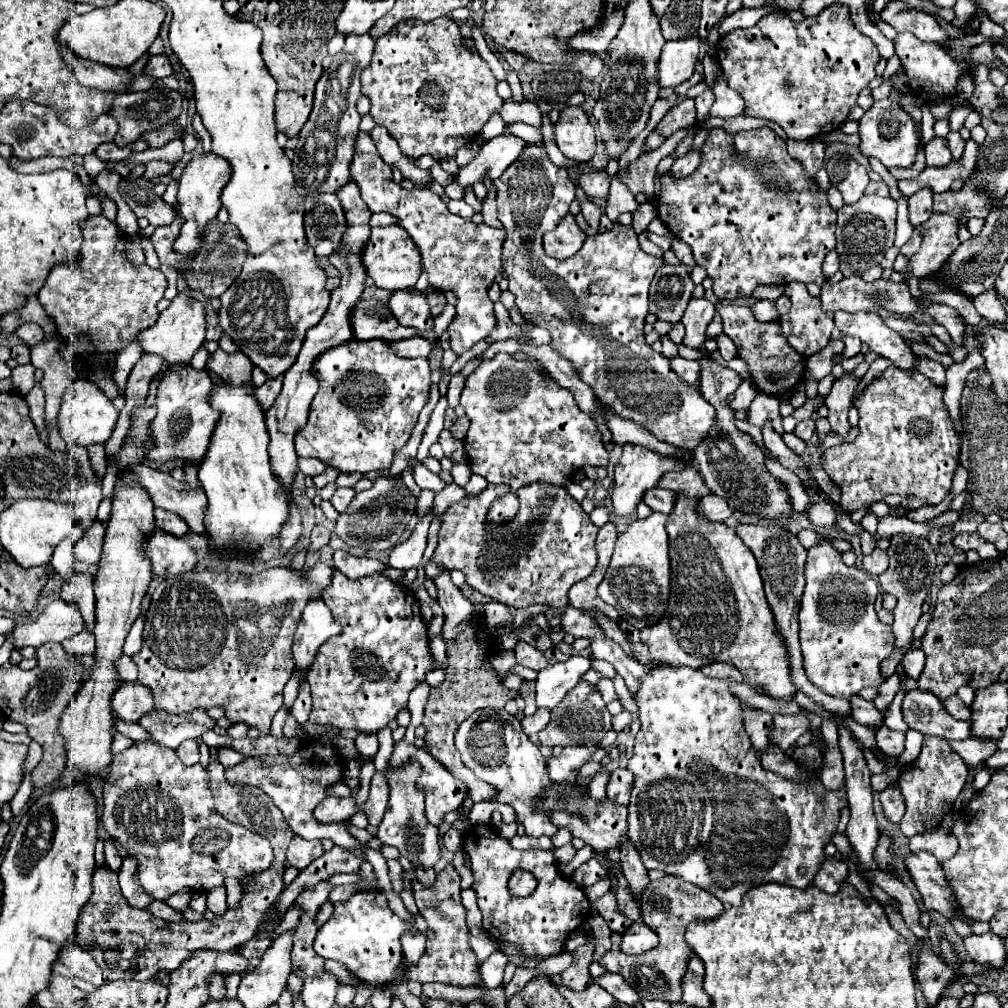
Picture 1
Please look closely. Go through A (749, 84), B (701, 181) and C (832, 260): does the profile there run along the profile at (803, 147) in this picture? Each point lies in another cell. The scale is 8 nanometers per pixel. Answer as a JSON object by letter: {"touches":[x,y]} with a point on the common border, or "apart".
{"A":{"touches":[798,140]},"B":{"touches":[797,159]},"C":"apart"}

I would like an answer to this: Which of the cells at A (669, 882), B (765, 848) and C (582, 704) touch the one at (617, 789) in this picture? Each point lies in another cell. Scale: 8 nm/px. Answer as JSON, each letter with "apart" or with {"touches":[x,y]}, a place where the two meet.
{"A":"apart","B":{"touches":[632,783]},"C":"apart"}

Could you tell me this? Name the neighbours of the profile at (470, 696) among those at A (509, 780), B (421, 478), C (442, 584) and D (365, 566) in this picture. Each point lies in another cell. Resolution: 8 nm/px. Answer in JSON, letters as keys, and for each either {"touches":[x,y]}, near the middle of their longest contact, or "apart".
{"A":{"touches":[465,764]},"B":"apart","C":{"touches":[458,627]},"D":"apart"}

